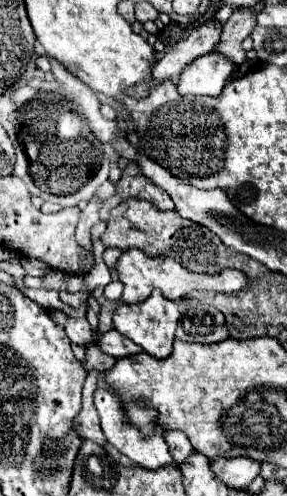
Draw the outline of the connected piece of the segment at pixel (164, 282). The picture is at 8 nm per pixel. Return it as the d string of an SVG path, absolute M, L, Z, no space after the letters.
M126 249L122 251L120 259L114 265L116 273L118 273L118 281L124 285L122 303L138 303L144 301L154 289L160 289L162 295L170 301L178 301L182 299L182 295L194 291L194 289L204 289L204 291L224 291L224 293L236 293L240 289L244 289L248 285L248 277L238 271L238 269L224 269L218 275L198 275L198 273L190 273L188 269L184 269L174 257L148 257L146 253L138 251L138 249Z

